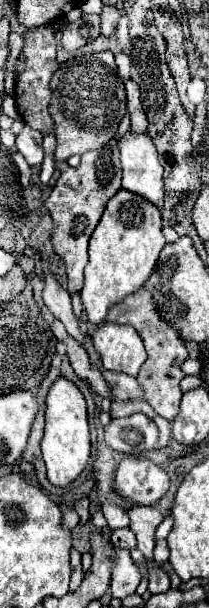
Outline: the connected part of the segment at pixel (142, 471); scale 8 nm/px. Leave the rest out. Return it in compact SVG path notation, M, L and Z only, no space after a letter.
M132 456L120 462L114 480L116 490L126 500L136 504L154 504L170 486L168 474L160 466L150 460L136 460Z

